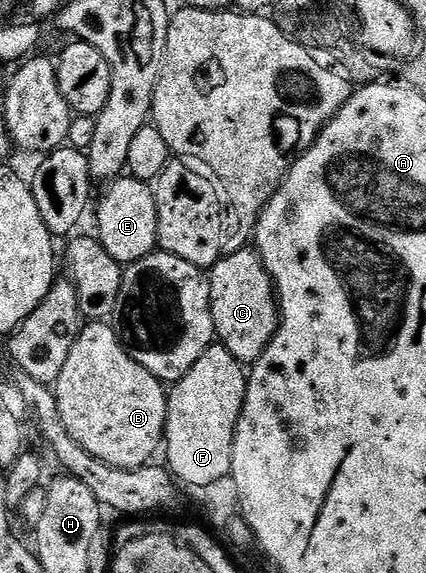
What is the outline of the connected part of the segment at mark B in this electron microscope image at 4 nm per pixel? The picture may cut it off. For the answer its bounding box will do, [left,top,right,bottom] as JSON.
[53,321,168,471]

